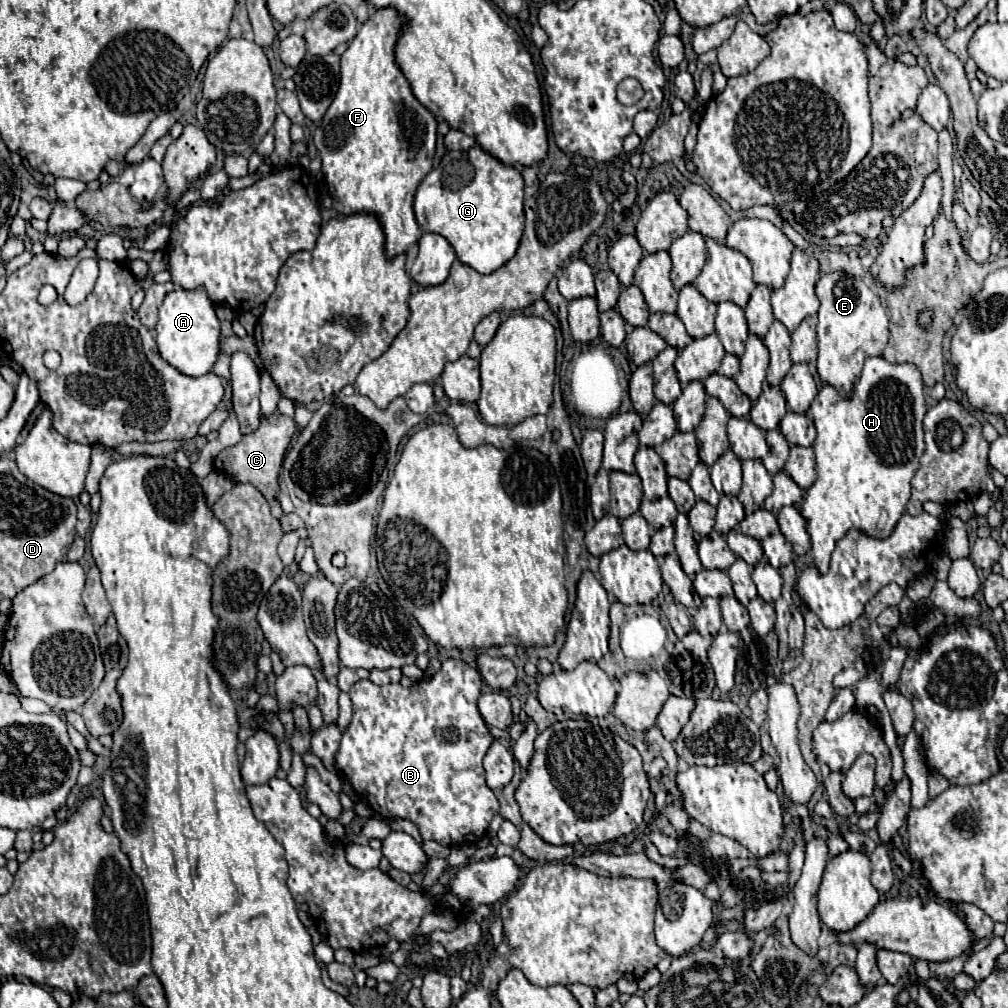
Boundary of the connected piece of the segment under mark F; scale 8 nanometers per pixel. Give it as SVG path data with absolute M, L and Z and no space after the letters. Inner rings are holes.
M394 7L376 9L366 19L356 37L350 41L348 49L342 53L338 93L320 127L314 131L314 143L322 159L322 173L330 187L330 193L336 197L334 209L340 215L374 213L384 227L386 249L390 257L406 253L408 247L418 243L422 235L420 225L414 217L414 193L418 189L418 183L430 173L436 149L436 119L426 107L422 107L422 103L418 103L408 79L394 59L394 45L402 35L404 23L404 15L400 15Z

